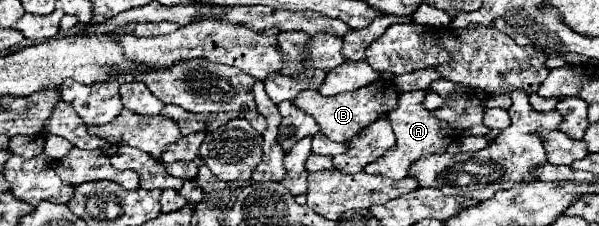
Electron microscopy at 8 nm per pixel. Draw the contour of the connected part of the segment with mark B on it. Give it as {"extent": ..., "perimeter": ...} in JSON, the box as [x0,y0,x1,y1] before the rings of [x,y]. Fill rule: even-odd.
{"extent":[294,79,400,143],"perimeter":[[[378,79],[376,83],[370,83],[368,87],[362,87],[358,91],[338,93],[338,95],[332,95],[332,97],[324,97],[318,91],[302,91],[294,99],[294,103],[304,113],[308,113],[308,115],[312,115],[316,119],[316,123],[320,125],[320,131],[326,137],[330,137],[332,141],[344,143],[344,141],[350,141],[352,137],[356,137],[360,131],[364,131],[364,127],[372,125],[376,119],[382,119],[392,109],[396,109],[398,95],[400,95],[400,91],[396,89],[396,85],[392,81]]]}

